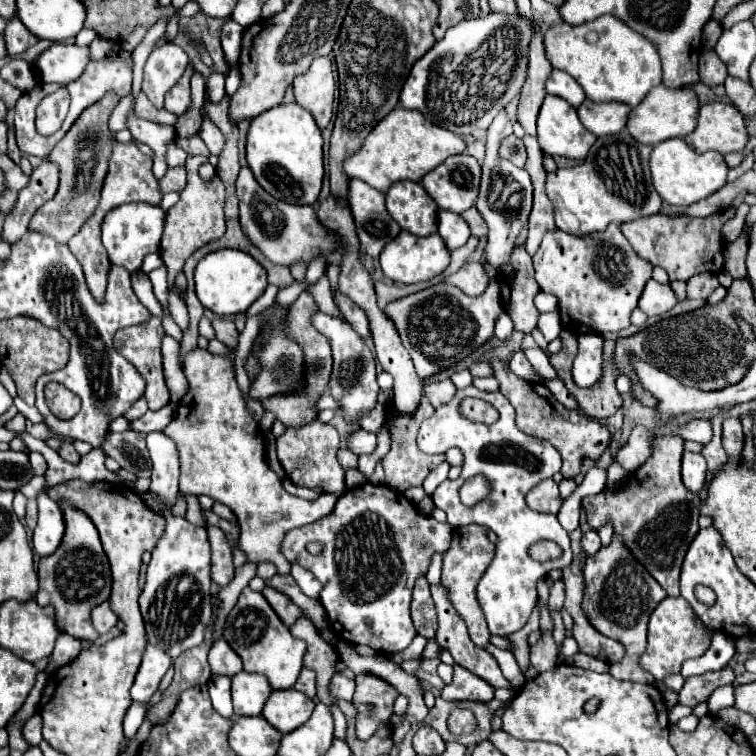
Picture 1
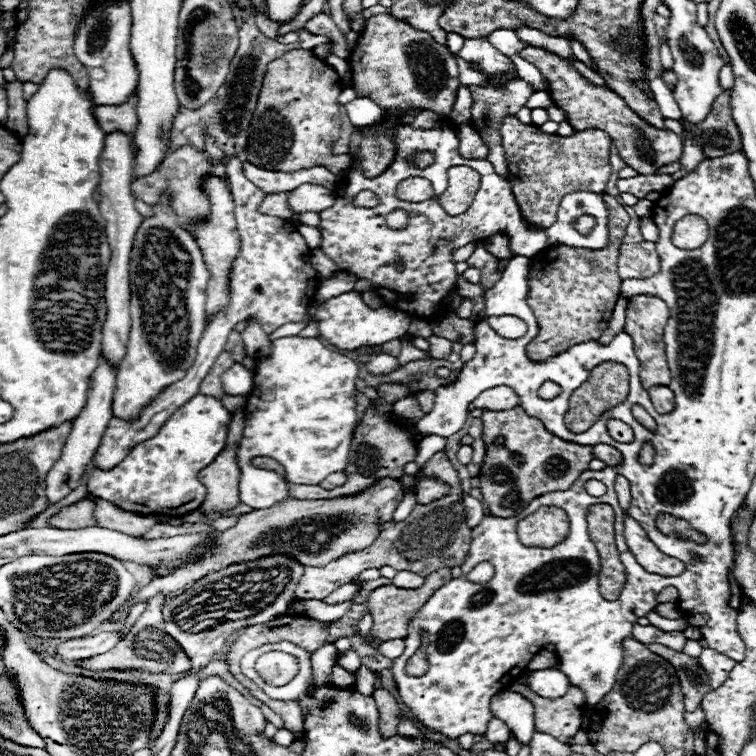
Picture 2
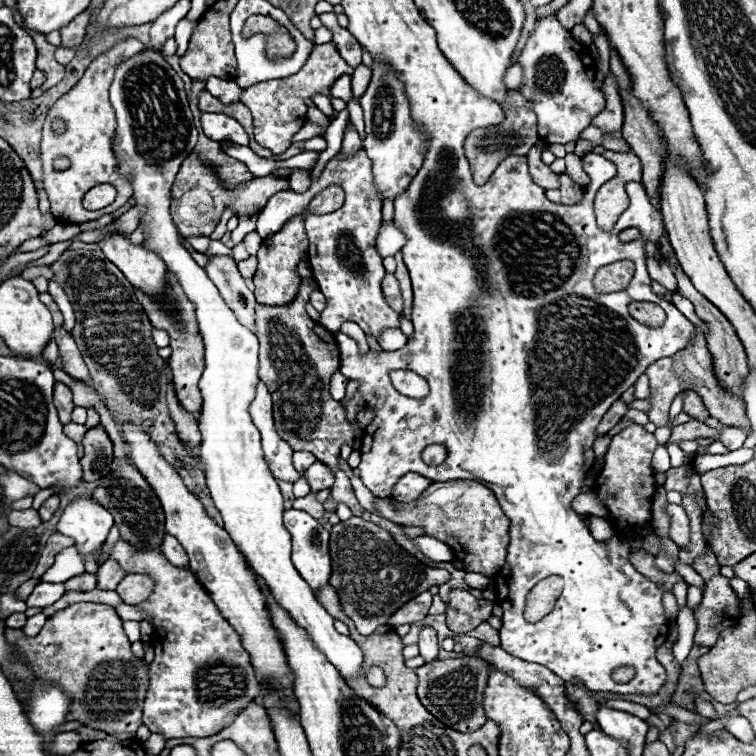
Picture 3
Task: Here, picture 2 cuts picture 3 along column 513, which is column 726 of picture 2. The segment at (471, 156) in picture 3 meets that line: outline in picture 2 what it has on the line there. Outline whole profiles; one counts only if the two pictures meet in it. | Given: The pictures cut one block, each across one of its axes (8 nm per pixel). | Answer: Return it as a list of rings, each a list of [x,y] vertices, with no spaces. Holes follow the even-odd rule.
[[[724,90],[712,104],[710,116],[700,124],[684,124],[688,134],[696,134],[694,138],[702,144],[702,152],[706,158],[722,158],[734,150],[740,150],[740,132],[730,114],[730,94]]]

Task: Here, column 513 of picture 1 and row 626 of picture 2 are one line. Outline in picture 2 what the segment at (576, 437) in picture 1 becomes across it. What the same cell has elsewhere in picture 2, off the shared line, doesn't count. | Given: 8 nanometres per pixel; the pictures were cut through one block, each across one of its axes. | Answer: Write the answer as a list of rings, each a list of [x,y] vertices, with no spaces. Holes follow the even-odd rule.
[[[440,568],[432,574],[426,576],[424,580],[424,586],[420,588],[414,588],[414,590],[408,590],[408,588],[396,588],[396,586],[380,586],[376,590],[370,592],[370,600],[368,600],[368,610],[374,618],[374,626],[372,630],[362,636],[364,644],[368,644],[372,638],[378,638],[378,640],[394,640],[394,638],[404,638],[406,636],[406,622],[410,620],[410,616],[438,590],[442,588],[448,580],[450,580],[450,568]]]

